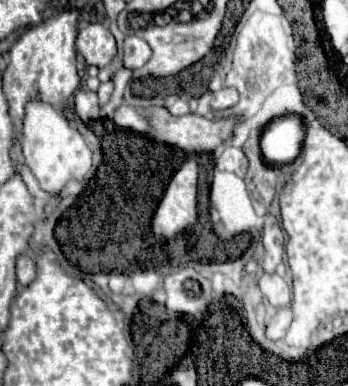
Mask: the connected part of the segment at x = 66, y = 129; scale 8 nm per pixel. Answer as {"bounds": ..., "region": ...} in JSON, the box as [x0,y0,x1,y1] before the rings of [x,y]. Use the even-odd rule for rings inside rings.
{"bounds":[21,99,93,195],"region":[[[31,99],[25,105],[25,117],[21,127],[21,149],[25,165],[31,169],[41,189],[57,195],[75,177],[85,177],[91,169],[93,153],[81,133],[73,129],[67,117],[57,109],[57,105],[45,103],[41,99]]]}

